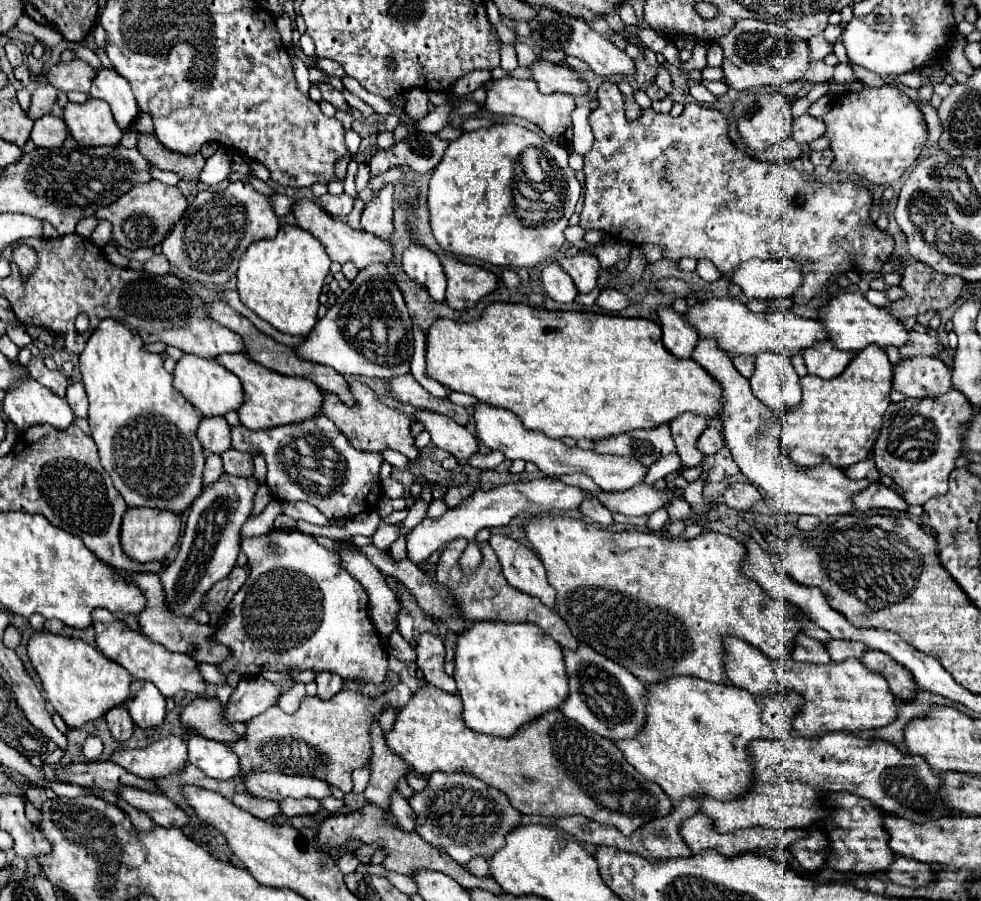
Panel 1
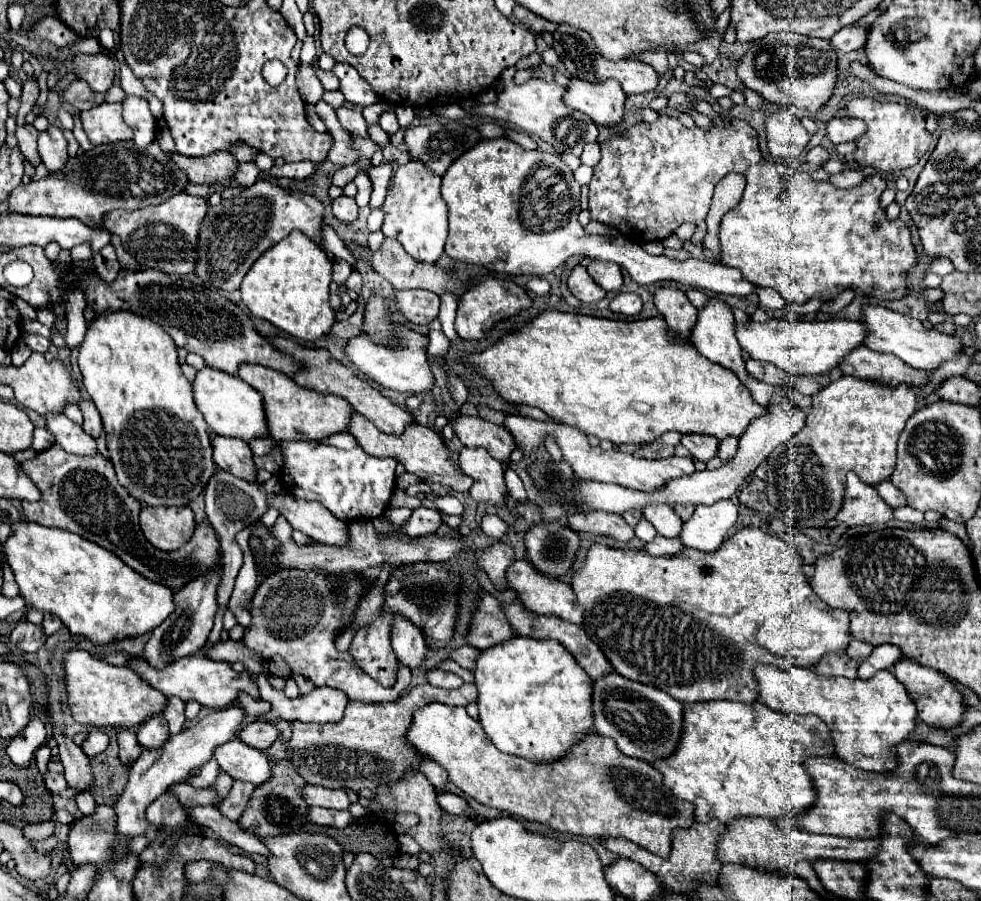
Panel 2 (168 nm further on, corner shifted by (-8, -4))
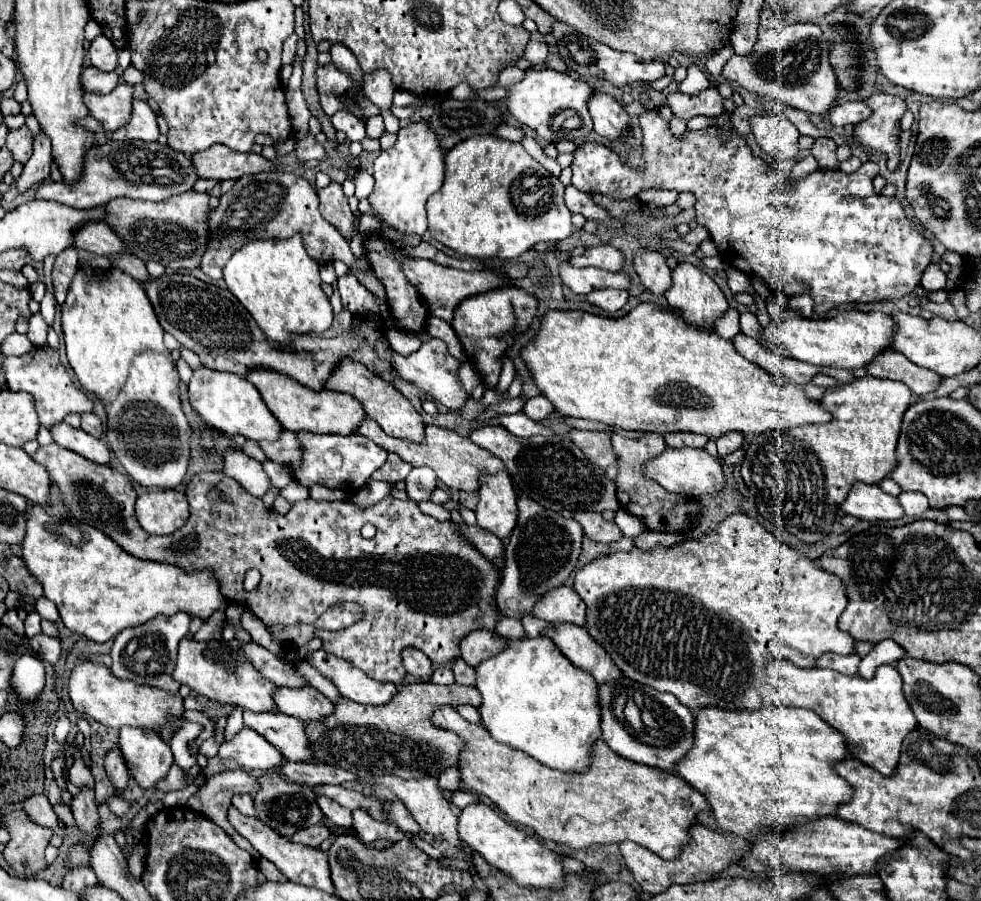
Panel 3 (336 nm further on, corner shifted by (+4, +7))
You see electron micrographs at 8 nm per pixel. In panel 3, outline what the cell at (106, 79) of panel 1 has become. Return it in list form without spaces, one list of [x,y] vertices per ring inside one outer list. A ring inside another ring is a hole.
[[[134,98],[130,122],[126,122],[126,126],[118,128],[110,136],[114,140],[148,140],[148,142],[152,142],[158,138],[158,134],[160,134],[158,122],[156,122],[152,108],[148,106],[148,102]]]

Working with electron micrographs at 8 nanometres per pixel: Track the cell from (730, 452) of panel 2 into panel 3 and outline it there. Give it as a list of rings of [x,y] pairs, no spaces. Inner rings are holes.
[[[730,432],[730,434],[722,434],[722,438],[716,438],[716,446],[718,446],[718,456],[728,456],[734,450],[738,450],[744,442],[744,434],[738,432]]]

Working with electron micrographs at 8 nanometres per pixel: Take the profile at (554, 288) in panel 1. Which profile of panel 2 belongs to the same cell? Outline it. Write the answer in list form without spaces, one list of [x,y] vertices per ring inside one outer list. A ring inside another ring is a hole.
[[[578,265],[574,267],[574,271],[568,277],[568,289],[572,291],[572,295],[584,303],[594,303],[606,297],[606,291],[602,287],[598,287],[592,277],[588,275],[588,271]]]

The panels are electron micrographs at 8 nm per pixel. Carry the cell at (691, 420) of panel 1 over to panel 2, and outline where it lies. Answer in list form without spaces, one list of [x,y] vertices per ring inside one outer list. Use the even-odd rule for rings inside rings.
[[[682,435],[680,443],[692,453],[694,459],[708,463],[718,451],[718,439],[706,435]]]

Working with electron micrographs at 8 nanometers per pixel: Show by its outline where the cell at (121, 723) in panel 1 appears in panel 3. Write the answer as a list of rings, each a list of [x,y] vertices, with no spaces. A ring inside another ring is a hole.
[[[112,748],[112,750],[108,750],[108,752],[106,752],[104,768],[106,768],[106,774],[108,774],[110,782],[114,784],[114,788],[124,790],[124,788],[128,786],[130,772],[128,772],[126,762],[122,762],[122,752],[120,752],[118,748]]]

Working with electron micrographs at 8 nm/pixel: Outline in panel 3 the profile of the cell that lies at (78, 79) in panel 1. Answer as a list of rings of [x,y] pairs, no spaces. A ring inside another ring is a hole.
[[[100,34],[98,38],[92,40],[88,48],[88,60],[94,68],[112,72],[118,66],[118,50],[112,46],[112,42],[104,34]]]

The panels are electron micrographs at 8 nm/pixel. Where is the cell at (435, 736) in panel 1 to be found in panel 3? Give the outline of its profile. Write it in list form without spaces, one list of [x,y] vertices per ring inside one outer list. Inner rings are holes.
[[[452,706],[436,708],[430,720],[434,726],[450,730],[464,740],[458,760],[464,788],[488,796],[512,822],[532,828],[544,840],[572,848],[632,840],[670,860],[686,844],[688,828],[696,822],[696,814],[708,806],[706,798],[692,786],[686,786],[680,776],[624,760],[602,740],[594,742],[588,770],[560,772],[496,742],[482,724],[466,722]]]

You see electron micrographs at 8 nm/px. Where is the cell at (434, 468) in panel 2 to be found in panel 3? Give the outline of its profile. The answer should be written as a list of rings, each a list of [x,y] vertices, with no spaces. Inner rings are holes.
[[[366,418],[362,420],[362,426],[358,426],[358,434],[366,436],[368,440],[372,440],[374,444],[378,444],[380,448],[388,450],[388,452],[396,452],[404,462],[412,464],[412,466],[428,466],[436,472],[436,476],[448,486],[448,488],[456,488],[456,490],[478,490],[478,476],[482,472],[498,472],[504,468],[502,460],[498,460],[496,456],[492,456],[490,452],[482,450],[480,446],[476,446],[474,442],[470,442],[468,438],[456,434],[454,430],[448,428],[440,428],[440,426],[426,426],[426,436],[424,442],[408,442],[408,440],[398,440],[388,436],[384,430],[380,430],[380,426]]]

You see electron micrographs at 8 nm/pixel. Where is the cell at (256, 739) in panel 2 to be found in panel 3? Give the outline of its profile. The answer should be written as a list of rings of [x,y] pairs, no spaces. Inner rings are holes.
[[[244,710],[244,726],[262,734],[274,748],[282,752],[286,760],[312,760],[304,734],[304,722],[300,718],[276,712]]]

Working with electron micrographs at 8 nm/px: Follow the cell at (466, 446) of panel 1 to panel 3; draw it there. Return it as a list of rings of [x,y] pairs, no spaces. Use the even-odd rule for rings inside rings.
[[[506,470],[498,474],[482,474],[480,478],[480,502],[476,508],[478,526],[490,530],[500,540],[506,540],[516,526],[516,490]]]

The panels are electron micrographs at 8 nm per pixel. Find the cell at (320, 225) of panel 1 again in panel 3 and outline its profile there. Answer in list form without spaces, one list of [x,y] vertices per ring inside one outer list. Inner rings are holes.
[[[396,252],[394,258],[400,262],[400,268],[402,268],[402,272],[406,274],[408,282],[410,282],[410,284],[424,296],[424,300],[428,302],[430,314],[432,314],[432,316],[438,316],[438,318],[442,318],[442,320],[446,320],[446,322],[452,320],[454,308],[456,308],[464,298],[506,284],[502,278],[498,278],[494,272],[488,272],[488,270],[464,272],[464,270],[440,266],[440,264],[436,264],[436,262],[430,262],[430,260],[412,258],[412,256],[406,256],[404,252]]]

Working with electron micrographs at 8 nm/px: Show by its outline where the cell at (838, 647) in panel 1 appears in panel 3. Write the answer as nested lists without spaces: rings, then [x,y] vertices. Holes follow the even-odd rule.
[[[882,640],[874,644],[874,648],[860,660],[858,666],[858,676],[862,678],[872,678],[874,670],[882,664],[892,664],[904,656],[904,650],[894,642],[894,640]]]

